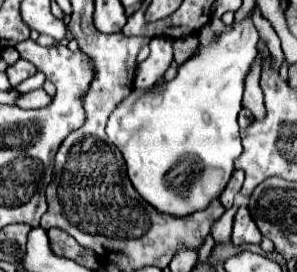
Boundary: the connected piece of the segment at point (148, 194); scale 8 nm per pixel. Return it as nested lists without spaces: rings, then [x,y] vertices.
[[[247,19],[247,21],[243,21],[243,23],[237,23],[231,31],[221,33],[221,35],[215,39],[213,45],[209,45],[209,47],[199,47],[199,53],[179,67],[179,73],[177,73],[177,77],[175,77],[173,81],[164,81],[152,89],[145,89],[145,91],[133,89],[133,93],[111,113],[109,123],[107,123],[107,135],[109,135],[109,139],[119,147],[119,151],[123,153],[123,159],[125,159],[125,165],[127,165],[127,177],[129,177],[129,181],[133,183],[133,187],[137,189],[137,193],[141,193],[141,197],[143,197],[145,201],[149,201],[149,205],[153,205],[159,213],[167,213],[167,215],[171,215],[171,217],[187,217],[189,213],[197,213],[197,211],[201,211],[201,209],[207,209],[209,203],[213,201],[213,197],[217,199],[217,197],[223,193],[223,189],[225,189],[225,185],[227,185],[227,181],[229,181],[229,177],[231,177],[231,173],[233,173],[233,161],[241,155],[241,137],[239,137],[237,115],[239,115],[239,111],[241,111],[243,79],[245,79],[245,75],[247,75],[253,59],[257,57],[257,47],[255,47],[257,41],[259,41],[259,33],[257,33],[257,29],[255,29],[255,25],[253,25],[251,19]]]

